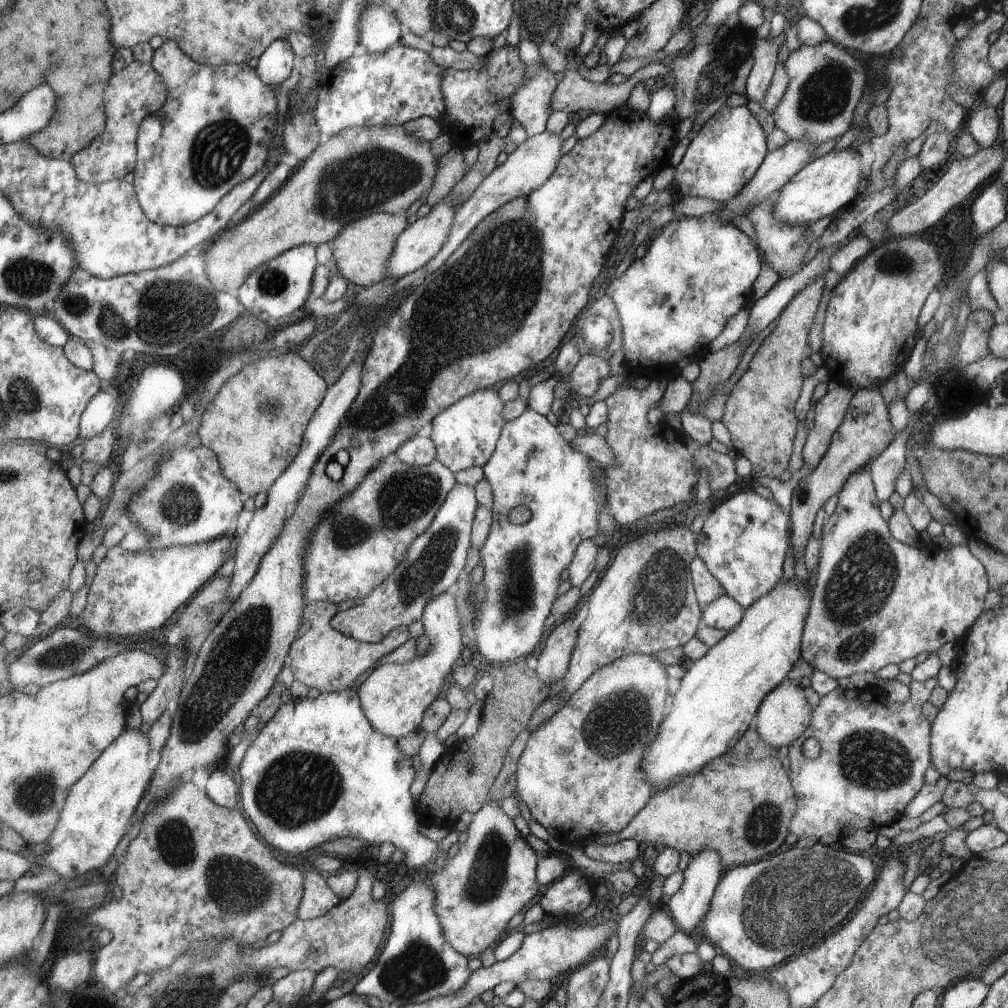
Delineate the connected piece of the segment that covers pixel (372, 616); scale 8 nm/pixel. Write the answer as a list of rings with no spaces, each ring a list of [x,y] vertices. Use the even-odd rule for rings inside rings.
[[[458,483],[436,512],[428,530],[412,542],[404,562],[374,592],[358,599],[352,608],[339,610],[333,621],[334,627],[357,641],[377,643],[396,626],[408,627],[412,620],[421,620],[428,602],[447,592],[466,566],[472,520],[478,510],[479,500],[474,487]]]

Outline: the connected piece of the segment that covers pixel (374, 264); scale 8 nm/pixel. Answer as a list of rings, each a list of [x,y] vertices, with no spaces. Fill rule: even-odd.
[[[378,213],[346,224],[340,236],[334,239],[333,260],[338,272],[346,281],[360,286],[372,286],[388,276],[388,258],[396,246],[400,233],[408,228],[408,220],[402,215]]]

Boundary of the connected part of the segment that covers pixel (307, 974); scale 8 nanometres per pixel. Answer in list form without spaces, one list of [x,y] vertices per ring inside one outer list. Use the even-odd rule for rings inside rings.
[[[298,971],[273,982],[274,1000],[280,1004],[298,1005],[310,994],[317,973],[314,971]]]

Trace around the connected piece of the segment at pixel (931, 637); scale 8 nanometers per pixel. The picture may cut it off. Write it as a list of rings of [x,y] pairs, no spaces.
[[[868,466],[860,468],[844,483],[843,490],[840,491],[838,502],[834,513],[829,515],[828,520],[823,522],[822,529],[822,548],[820,550],[820,562],[818,562],[818,572],[816,572],[816,584],[812,591],[811,611],[808,612],[804,620],[804,632],[802,633],[801,657],[813,668],[826,672],[832,678],[844,678],[852,674],[870,672],[877,673],[888,664],[900,664],[903,660],[914,658],[921,652],[936,653],[946,642],[958,640],[972,626],[977,618],[984,611],[984,598],[990,592],[988,584],[988,572],[982,566],[982,562],[970,552],[970,548],[965,545],[952,545],[952,548],[942,548],[938,544],[927,541],[921,546],[908,546],[899,540],[896,540],[891,534],[888,521],[884,520],[880,512],[880,502],[876,496],[874,481]]]

